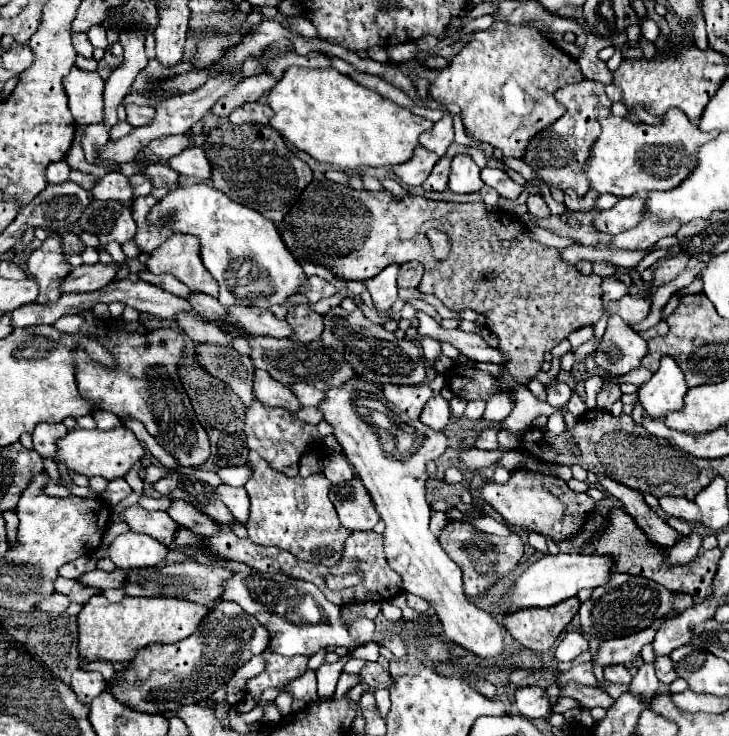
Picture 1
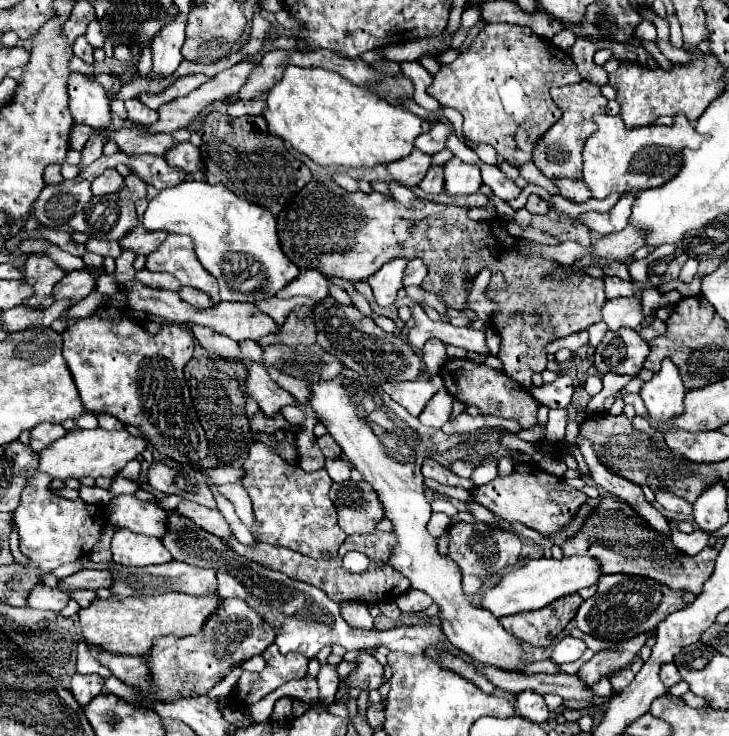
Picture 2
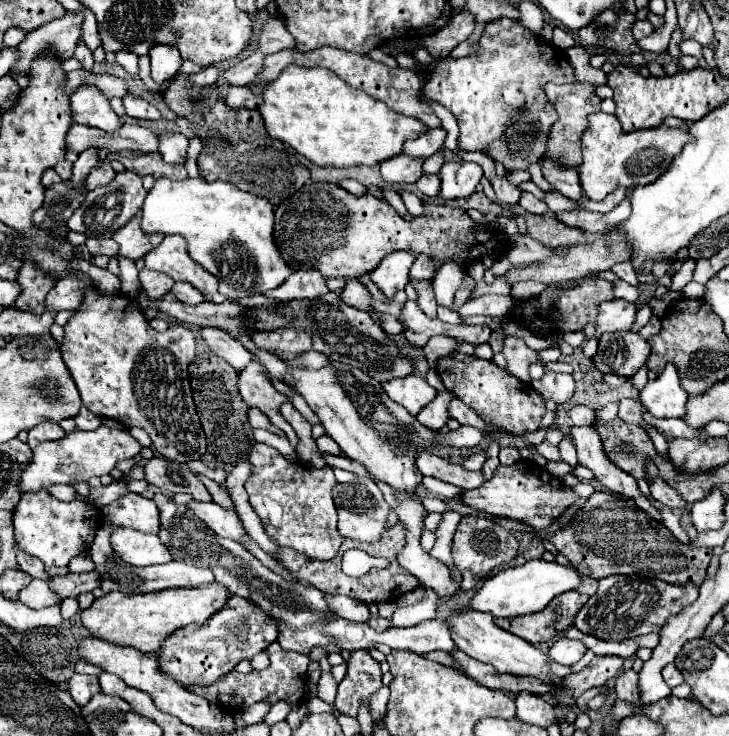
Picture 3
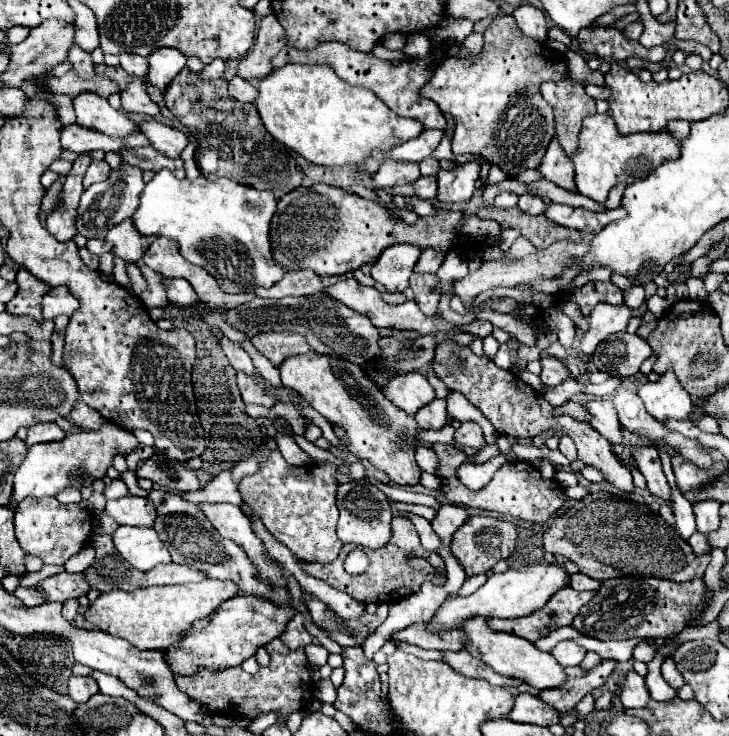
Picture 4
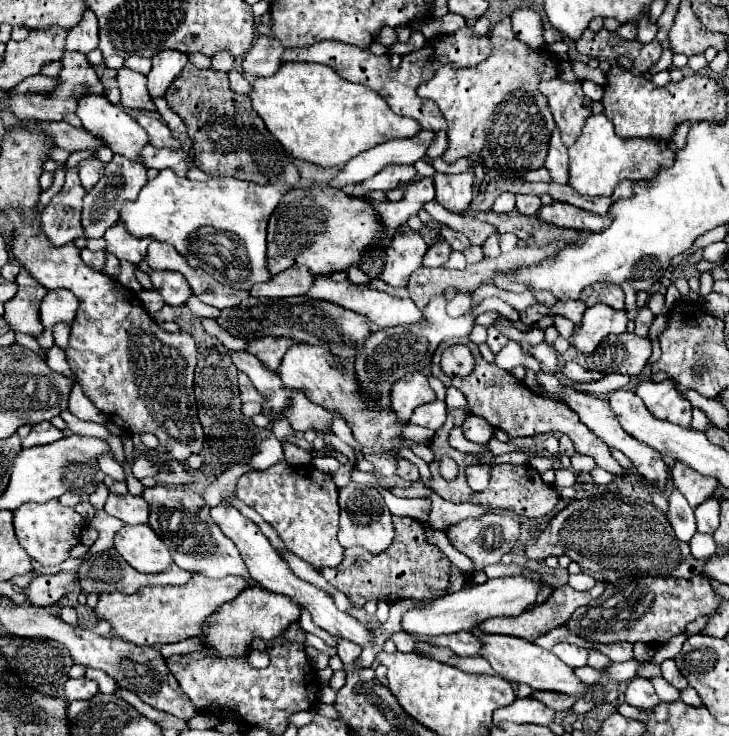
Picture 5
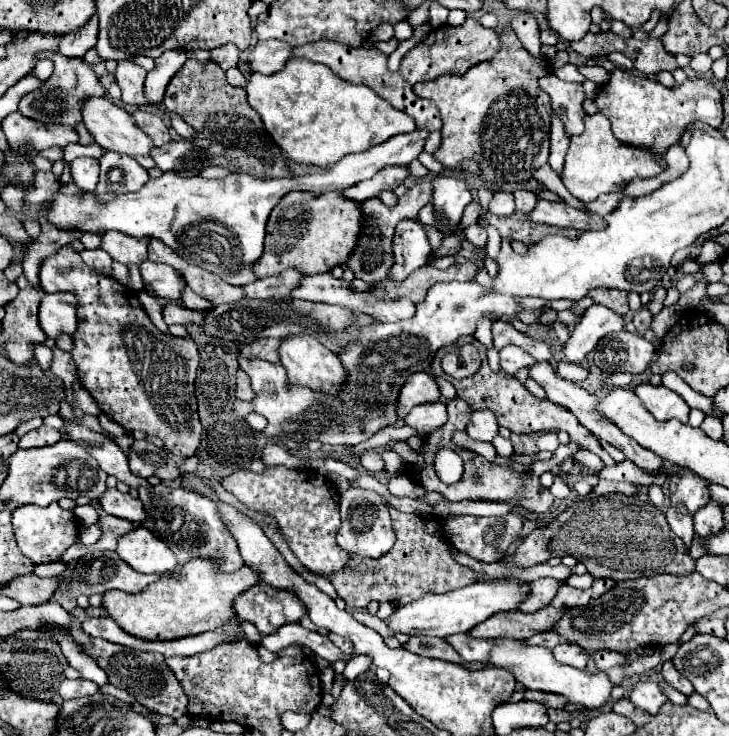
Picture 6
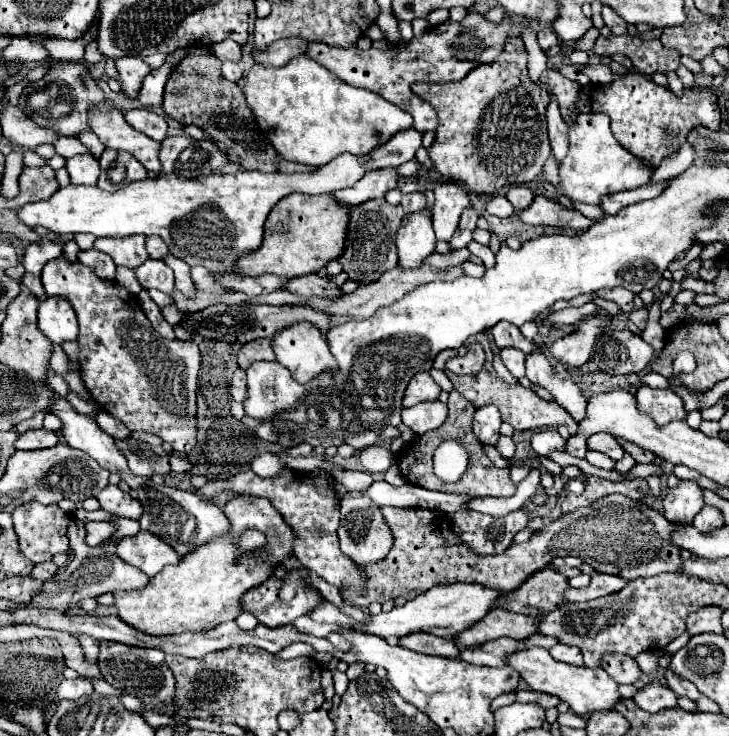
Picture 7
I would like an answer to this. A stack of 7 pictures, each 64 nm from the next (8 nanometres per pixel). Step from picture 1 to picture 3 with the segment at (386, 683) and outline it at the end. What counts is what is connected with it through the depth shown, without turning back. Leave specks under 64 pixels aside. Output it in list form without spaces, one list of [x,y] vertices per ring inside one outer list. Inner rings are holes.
[[[368,650],[352,652],[348,660],[348,674],[338,684],[336,708],[342,714],[356,716],[360,704],[368,704],[370,696],[382,687],[380,664],[368,654]]]

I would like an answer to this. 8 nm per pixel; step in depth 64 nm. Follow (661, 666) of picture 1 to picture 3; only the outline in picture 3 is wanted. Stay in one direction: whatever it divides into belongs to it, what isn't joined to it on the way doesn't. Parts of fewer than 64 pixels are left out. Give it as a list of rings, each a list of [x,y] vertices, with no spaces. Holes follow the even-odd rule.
[[[668,664],[668,666],[662,668],[662,678],[664,678],[664,682],[666,682],[670,688],[674,688],[674,686],[678,686],[678,684],[684,682],[682,674],[678,672],[678,668],[676,668],[674,664]]]

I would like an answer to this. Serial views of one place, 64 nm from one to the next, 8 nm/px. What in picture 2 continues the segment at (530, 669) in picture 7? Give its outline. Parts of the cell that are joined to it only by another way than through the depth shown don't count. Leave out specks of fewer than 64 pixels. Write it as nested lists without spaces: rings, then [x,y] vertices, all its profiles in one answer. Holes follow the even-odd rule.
[[[346,368],[332,382],[310,384],[310,390],[310,406],[318,414],[318,420],[328,428],[336,444],[342,448],[344,458],[356,466],[362,478],[378,494],[384,516],[392,522],[396,546],[390,554],[390,566],[410,580],[412,590],[428,594],[434,604],[438,604],[442,630],[450,644],[478,662],[504,670],[516,668],[522,662],[522,648],[518,640],[500,626],[492,612],[472,606],[466,600],[460,586],[460,566],[438,552],[438,540],[426,530],[432,508],[424,496],[424,476],[420,472],[422,462],[436,452],[444,452],[460,442],[468,442],[470,434],[448,436],[442,430],[420,424],[420,420],[410,416],[406,408],[388,398],[378,384],[364,380],[350,368]]]

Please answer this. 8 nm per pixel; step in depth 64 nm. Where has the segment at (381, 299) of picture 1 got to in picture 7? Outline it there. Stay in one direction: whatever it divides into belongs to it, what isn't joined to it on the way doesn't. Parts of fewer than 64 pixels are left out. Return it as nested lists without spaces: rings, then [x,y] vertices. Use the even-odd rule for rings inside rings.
[[[420,210],[412,216],[406,216],[396,234],[398,266],[404,270],[422,266],[424,258],[434,252],[434,242],[436,236],[432,232],[430,210]]]

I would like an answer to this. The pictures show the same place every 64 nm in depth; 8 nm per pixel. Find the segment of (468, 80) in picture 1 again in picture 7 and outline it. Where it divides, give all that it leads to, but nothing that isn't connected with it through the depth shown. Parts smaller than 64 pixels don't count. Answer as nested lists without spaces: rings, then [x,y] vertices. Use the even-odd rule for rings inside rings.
[[[510,36],[504,44],[504,52],[490,64],[480,64],[472,68],[466,78],[458,82],[440,82],[440,84],[426,84],[416,82],[412,84],[412,92],[422,100],[430,102],[440,116],[440,126],[436,132],[436,142],[428,150],[434,168],[450,178],[452,182],[460,184],[462,188],[476,192],[476,194],[496,194],[502,188],[520,186],[532,182],[540,172],[544,162],[550,156],[550,142],[546,130],[546,106],[550,104],[550,94],[534,84],[528,76],[526,66],[526,48],[520,36]]]

